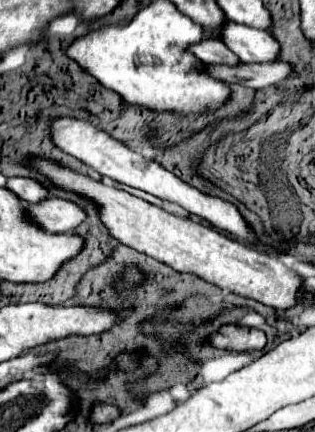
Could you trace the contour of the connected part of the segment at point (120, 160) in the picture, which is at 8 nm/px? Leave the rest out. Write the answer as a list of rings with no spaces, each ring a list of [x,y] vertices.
[[[55,117],[51,119],[49,123],[49,131],[51,131],[51,141],[55,147],[59,147],[61,151],[73,155],[75,159],[83,161],[85,165],[93,167],[97,173],[101,175],[107,175],[119,183],[125,183],[129,187],[137,187],[141,191],[147,191],[159,199],[167,199],[171,203],[177,203],[181,205],[185,211],[189,213],[195,213],[199,217],[205,217],[207,221],[211,221],[215,227],[223,229],[223,231],[229,231],[237,237],[243,237],[243,239],[249,239],[249,241],[255,241],[255,235],[253,231],[247,227],[247,223],[243,221],[243,217],[239,215],[239,211],[235,209],[235,205],[223,201],[223,199],[217,199],[217,197],[211,197],[211,195],[205,195],[201,191],[197,191],[195,187],[183,183],[179,177],[175,177],[173,173],[169,173],[167,169],[163,169],[159,163],[155,161],[147,161],[145,157],[141,157],[139,153],[123,147],[119,141],[115,141],[111,135],[107,135],[105,131],[97,129],[89,119],[73,119],[73,117]]]

